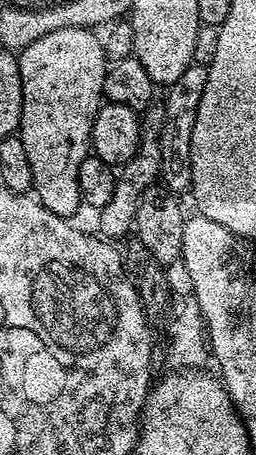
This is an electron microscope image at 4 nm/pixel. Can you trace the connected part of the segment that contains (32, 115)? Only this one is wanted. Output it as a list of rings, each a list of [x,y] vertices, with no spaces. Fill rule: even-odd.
[[[85,27],[56,29],[40,41],[32,41],[18,55],[20,81],[22,82],[22,116],[18,131],[22,136],[24,153],[28,153],[28,165],[32,169],[33,194],[39,203],[61,219],[70,219],[83,206],[80,193],[80,161],[91,154],[90,134],[98,108],[104,102],[104,83],[108,64],[102,48],[102,39],[93,30]]]

